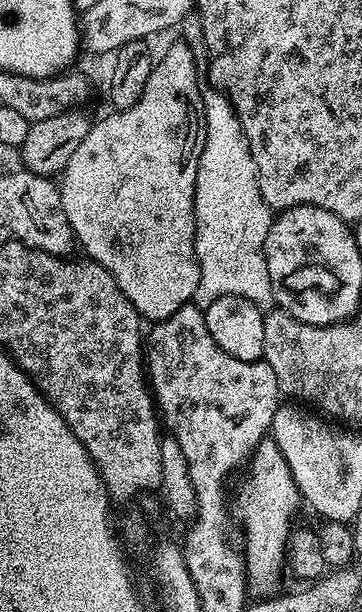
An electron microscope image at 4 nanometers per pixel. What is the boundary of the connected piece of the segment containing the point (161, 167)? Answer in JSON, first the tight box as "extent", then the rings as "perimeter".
{"extent":[61,39,205,323],"perimeter":[[[176,39],[171,46],[163,53],[163,58],[156,60],[151,67],[151,74],[145,78],[142,82],[143,90],[139,93],[139,98],[128,107],[124,113],[111,113],[108,117],[103,117],[100,121],[96,120],[92,124],[89,135],[85,135],[85,139],[81,143],[81,147],[77,147],[77,151],[73,151],[73,159],[69,159],[66,169],[61,174],[61,192],[63,194],[63,210],[67,216],[67,221],[71,224],[71,231],[75,235],[76,242],[81,246],[90,260],[95,261],[101,267],[105,267],[105,271],[109,271],[113,275],[113,279],[117,279],[117,287],[121,287],[121,291],[125,291],[125,299],[129,299],[129,303],[133,303],[133,307],[139,312],[140,318],[144,322],[154,323],[156,321],[164,321],[169,319],[169,315],[173,315],[173,311],[177,311],[185,304],[188,304],[194,298],[195,292],[197,291],[197,283],[199,282],[199,260],[195,254],[195,184],[197,183],[197,167],[199,166],[199,150],[201,148],[201,138],[205,132],[205,126],[203,124],[203,89],[201,84],[199,85],[199,69],[201,73],[201,65],[197,62],[197,55],[189,48],[186,41],[182,39]]]}

